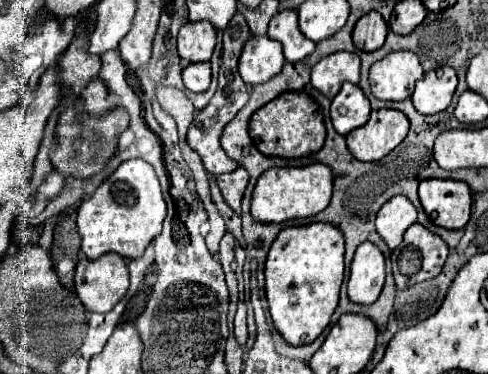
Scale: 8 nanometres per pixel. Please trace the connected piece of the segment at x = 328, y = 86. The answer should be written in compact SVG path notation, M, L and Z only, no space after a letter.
M333 52L315 64L311 70L311 84L333 98L343 82L359 84L359 54L357 52Z

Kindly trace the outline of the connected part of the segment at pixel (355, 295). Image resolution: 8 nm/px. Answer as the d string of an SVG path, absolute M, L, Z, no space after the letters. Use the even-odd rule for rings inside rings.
M363 242L351 264L349 278L349 298L357 304L373 304L385 282L385 256L383 252L371 244Z

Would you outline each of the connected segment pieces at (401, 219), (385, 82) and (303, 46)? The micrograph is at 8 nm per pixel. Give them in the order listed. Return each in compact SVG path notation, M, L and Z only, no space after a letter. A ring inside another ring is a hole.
M393 196L383 204L383 208L377 212L377 232L387 242L389 248L397 248L403 240L405 230L417 220L415 206L407 200L407 196Z
M411 50L387 54L369 70L371 92L379 100L405 100L413 94L415 82L423 78L419 58Z
M281 10L269 22L269 38L283 44L283 56L289 62L299 62L315 50L315 42L307 40L297 26L297 10Z

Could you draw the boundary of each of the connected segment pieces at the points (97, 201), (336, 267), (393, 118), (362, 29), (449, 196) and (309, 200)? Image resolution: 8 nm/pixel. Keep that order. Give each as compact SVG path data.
M145 160L123 162L91 198L77 208L77 228L81 234L81 252L95 260L101 254L115 252L123 258L141 258L149 242L161 232L167 204L161 194L159 180Z
M311 222L287 226L275 238L265 262L265 294L273 324L289 344L309 344L327 328L339 302L343 254L345 240L335 224Z
M373 110L367 124L347 134L351 154L361 162L377 162L387 156L409 132L409 120L401 110Z
M367 12L367 16L361 16L353 30L353 42L357 50L377 50L383 46L387 36L387 22L379 16L379 12Z
M421 180L419 198L437 226L457 230L469 222L471 190L459 180Z
M313 162L303 168L273 166L265 170L257 180L257 186L253 190L253 200L251 200L251 214L259 222L275 222L275 224L301 220L325 210L331 200L331 194L333 194L333 172L327 164Z

